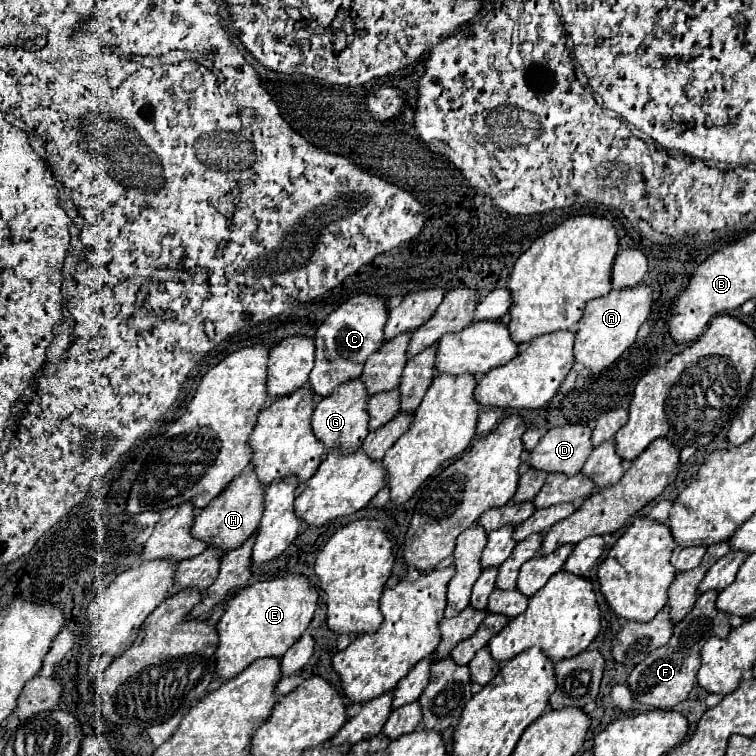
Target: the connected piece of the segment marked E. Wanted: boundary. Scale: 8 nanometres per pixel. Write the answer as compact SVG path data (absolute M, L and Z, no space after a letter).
M286 575L268 579L240 589L226 603L226 611L218 621L216 647L216 677L222 681L234 679L248 665L264 657L282 657L308 629L318 607L318 591L302 575Z

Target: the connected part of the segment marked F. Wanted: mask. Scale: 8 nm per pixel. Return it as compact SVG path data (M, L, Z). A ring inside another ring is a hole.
M708 591L698 597L694 609L674 625L674 633L670 641L652 651L642 663L638 663L630 675L628 675L628 689L634 697L634 701L654 707L654 709L672 709L684 699L688 699L692 687L696 685L696 671L700 667L700 649L708 641L710 635L718 637L728 637L730 625L728 625L728 615L716 609L716 591Z

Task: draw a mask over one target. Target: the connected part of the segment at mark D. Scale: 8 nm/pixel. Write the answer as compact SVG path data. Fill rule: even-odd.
M566 425L550 429L530 451L528 463L538 471L576 475L590 453L590 429L586 425Z

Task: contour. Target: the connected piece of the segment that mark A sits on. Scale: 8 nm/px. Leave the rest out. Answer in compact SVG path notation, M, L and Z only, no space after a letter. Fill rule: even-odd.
M646 285L622 291L610 291L606 297L588 301L574 339L574 361L584 365L590 371L590 375L598 375L636 341L640 325L650 315L650 305L652 305L652 289Z

